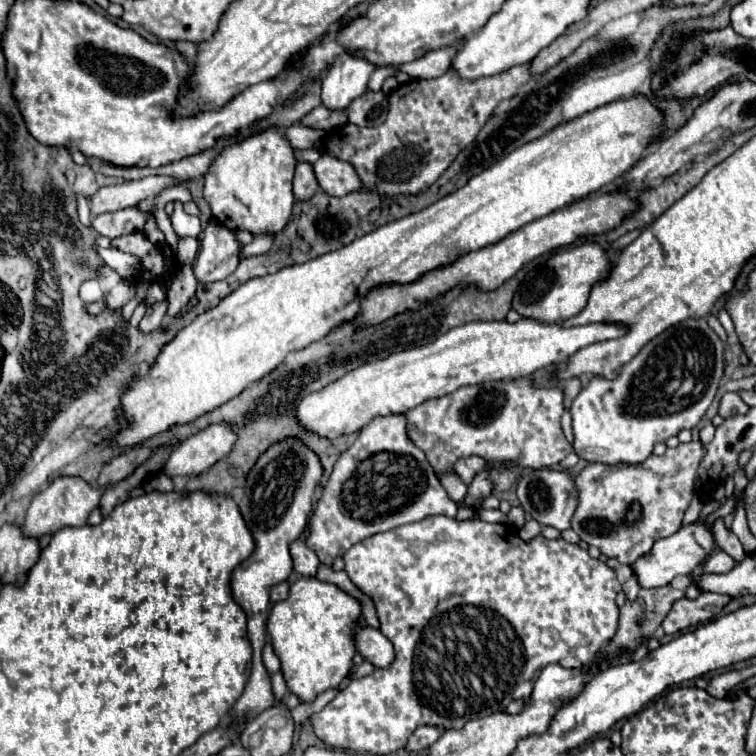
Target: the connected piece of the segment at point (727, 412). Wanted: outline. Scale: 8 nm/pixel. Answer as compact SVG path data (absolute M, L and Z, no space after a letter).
M724 393L724 397L720 399L720 407L718 407L718 415L720 417L732 417L732 415L742 415L744 411L748 411L748 405L738 397L738 393Z

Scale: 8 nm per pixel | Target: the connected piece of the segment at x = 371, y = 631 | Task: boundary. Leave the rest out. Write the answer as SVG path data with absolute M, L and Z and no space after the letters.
M370 625L356 627L354 645L356 645L356 651L374 667L388 667L388 663L392 663L394 659L392 643L378 629Z

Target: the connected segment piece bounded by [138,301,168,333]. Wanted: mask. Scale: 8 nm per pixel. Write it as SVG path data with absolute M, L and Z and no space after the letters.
M162 301L162 303L152 305L152 307L146 311L146 315L142 317L140 325L138 325L140 331L142 331L142 333L152 333L152 331L156 331L156 329L162 325L164 317L166 317L166 307L168 307L168 301Z

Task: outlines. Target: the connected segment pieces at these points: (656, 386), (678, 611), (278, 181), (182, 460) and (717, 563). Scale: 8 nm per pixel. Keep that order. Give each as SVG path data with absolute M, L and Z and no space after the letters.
M686 319L684 323L680 325L674 325L670 329L666 329L664 333L660 333L658 337L654 337L652 341L648 341L640 351L638 355L630 361L630 363L624 363L622 369L620 369L620 375L616 379L604 379L604 377L592 377L588 381L588 385L578 393L578 397L574 399L572 407L570 407L570 413L572 413L572 433L574 433L574 453L588 461L588 463L604 463L604 465L618 465L618 463L642 463L650 453L652 453L652 447L656 443L664 443L668 437L672 435L678 435L682 429L692 429L700 419L702 415L706 413L706 409L710 407L714 395L716 395L716 389L722 381L722 375L724 375L724 347L722 347L722 341L720 337L708 327L706 319Z
M712 593L700 595L694 601L682 597L672 605L670 613L664 617L662 629L664 629L664 633L674 635L682 629L702 625L702 623L714 619L728 601L730 601L728 595L712 595Z
M268 129L262 135L244 139L232 147L226 147L210 171L206 173L204 199L208 201L214 217L230 231L244 229L254 237L258 235L276 235L280 233L292 213L296 157L288 139L276 129Z
M228 421L212 423L206 429L198 431L196 435L188 437L186 441L182 441L172 451L162 473L166 473L168 477L200 475L200 473L208 471L216 461L226 457L232 451L236 439L238 439L238 435L236 435L232 423L228 423Z
M720 551L720 553L714 553L714 555L706 561L704 571L708 571L708 573L728 573L734 565L736 565L736 561L734 561L728 553Z

